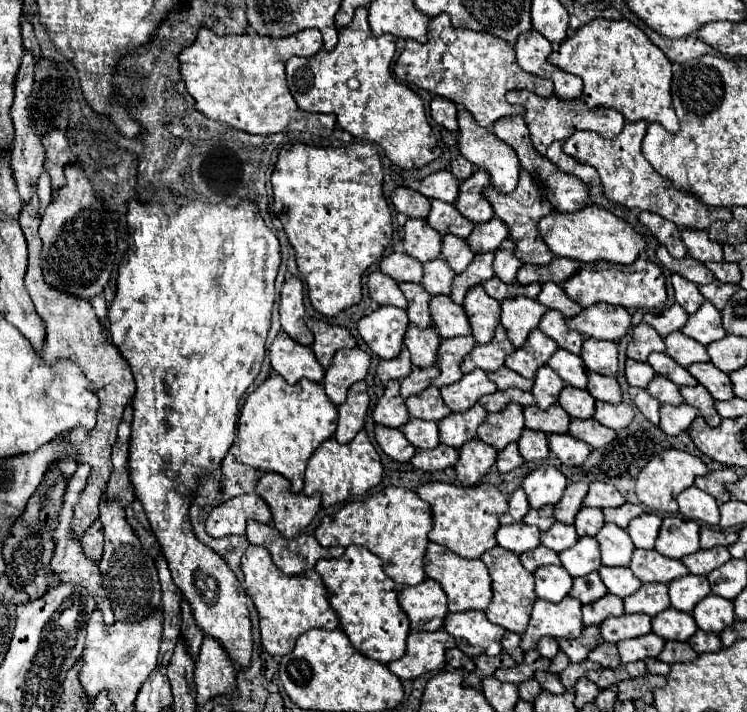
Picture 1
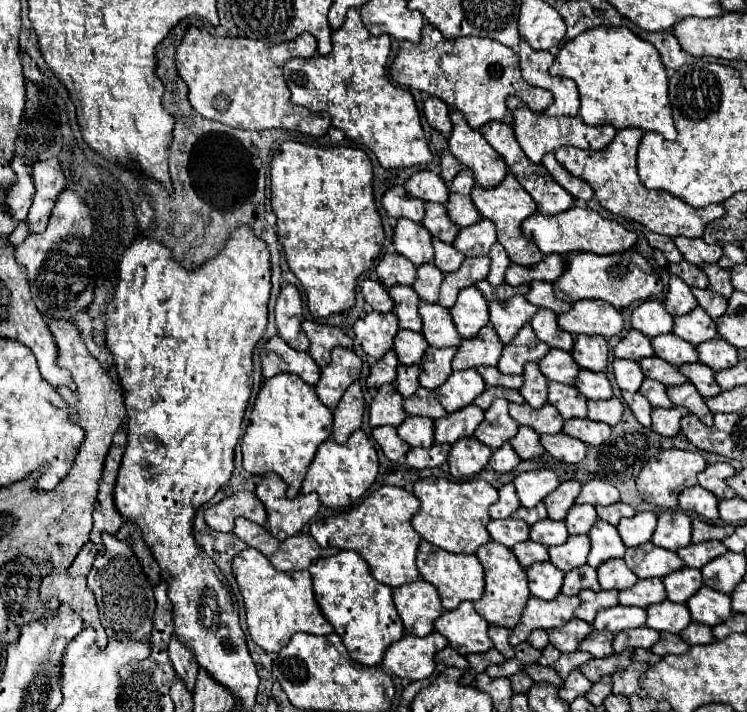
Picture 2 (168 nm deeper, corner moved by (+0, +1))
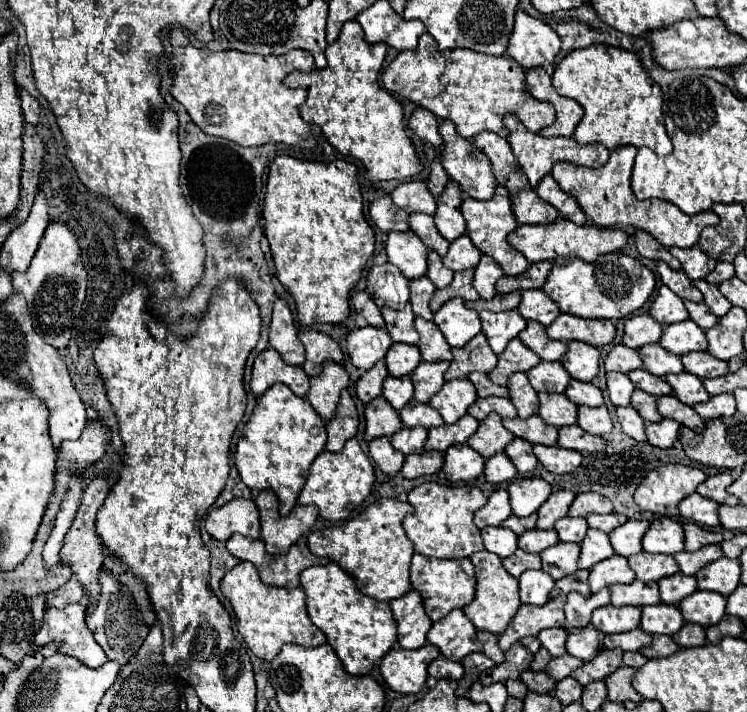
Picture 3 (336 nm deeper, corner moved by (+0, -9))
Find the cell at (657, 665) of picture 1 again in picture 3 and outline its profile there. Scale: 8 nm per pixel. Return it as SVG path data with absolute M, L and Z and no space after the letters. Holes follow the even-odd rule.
M624 652L624 664L626 666L630 666L630 668L640 668L640 666L644 666L648 662L648 658L646 656L642 656L640 652Z

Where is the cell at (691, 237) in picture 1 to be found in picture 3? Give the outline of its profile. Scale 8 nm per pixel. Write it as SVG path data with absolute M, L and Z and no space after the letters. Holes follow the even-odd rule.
M692 246L692 248L670 248L670 252L672 252L674 258L680 260L682 270L686 272L686 276L690 280L704 278L716 266L716 260L708 258L698 246Z

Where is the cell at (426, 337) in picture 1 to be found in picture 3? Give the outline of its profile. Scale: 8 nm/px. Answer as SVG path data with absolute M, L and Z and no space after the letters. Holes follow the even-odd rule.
M392 344L386 352L384 364L388 368L388 374L394 378L412 374L412 370L420 364L420 350L410 344Z

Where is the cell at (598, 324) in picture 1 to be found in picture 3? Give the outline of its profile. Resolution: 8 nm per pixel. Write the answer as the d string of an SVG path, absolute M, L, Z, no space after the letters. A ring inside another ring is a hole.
M560 314L546 328L546 334L552 340L562 340L562 342L580 340L580 342L600 348L614 340L616 328L610 320L584 320L584 318L572 316L572 314Z

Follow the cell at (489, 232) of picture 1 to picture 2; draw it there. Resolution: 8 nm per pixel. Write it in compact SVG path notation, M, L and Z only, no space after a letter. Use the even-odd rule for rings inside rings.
M480 220L468 228L462 228L452 246L466 256L484 256L496 242L496 228L490 220Z

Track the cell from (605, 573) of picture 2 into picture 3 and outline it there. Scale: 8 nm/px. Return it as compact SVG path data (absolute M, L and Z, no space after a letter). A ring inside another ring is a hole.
M614 554L608 560L598 562L596 566L592 566L590 576L588 576L588 586L592 592L598 592L604 586L610 584L630 584L634 580L634 572L628 566L628 560L624 556Z

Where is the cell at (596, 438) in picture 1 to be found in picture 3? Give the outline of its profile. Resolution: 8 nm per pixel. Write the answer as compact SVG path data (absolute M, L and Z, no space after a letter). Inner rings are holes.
M564 426L558 430L558 446L578 450L582 454L602 452L606 446L606 440L602 436L592 436L578 426Z

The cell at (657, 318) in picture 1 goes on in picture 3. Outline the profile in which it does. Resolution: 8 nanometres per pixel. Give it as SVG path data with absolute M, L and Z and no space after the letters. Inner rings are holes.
M640 314L640 316L632 316L630 320L626 320L622 344L638 350L644 344L658 342L660 336L662 336L662 326L656 324L648 314Z

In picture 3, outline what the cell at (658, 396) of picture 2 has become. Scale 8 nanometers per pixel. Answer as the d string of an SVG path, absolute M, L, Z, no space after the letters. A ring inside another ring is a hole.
M634 390L630 406L642 416L644 422L660 422L662 420L662 416L656 410L656 398L642 390Z

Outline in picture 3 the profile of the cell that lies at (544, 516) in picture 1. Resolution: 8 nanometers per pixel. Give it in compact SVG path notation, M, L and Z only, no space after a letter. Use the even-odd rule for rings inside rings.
M532 514L532 516L526 516L526 518L518 518L518 516L508 516L504 522L502 522L502 526L504 528L510 528L512 532L516 532L516 534L522 534L522 532L526 532L526 530L532 530L534 526L536 526L536 514Z

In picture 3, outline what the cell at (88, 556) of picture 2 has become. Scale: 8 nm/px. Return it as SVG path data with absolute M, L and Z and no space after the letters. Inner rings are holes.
M70 578L70 582L66 582L62 588L58 588L56 592L50 592L46 596L46 608L64 608L68 604L74 602L82 602L84 598L84 590L80 586L80 582L76 578Z

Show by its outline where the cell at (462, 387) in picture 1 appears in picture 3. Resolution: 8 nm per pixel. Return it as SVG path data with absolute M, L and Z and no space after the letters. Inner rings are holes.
M468 378L464 380L450 380L446 382L440 392L436 392L430 398L430 406L436 408L446 424L454 424L456 420L460 420L468 406L476 400L476 388L472 386L472 382L468 382Z

